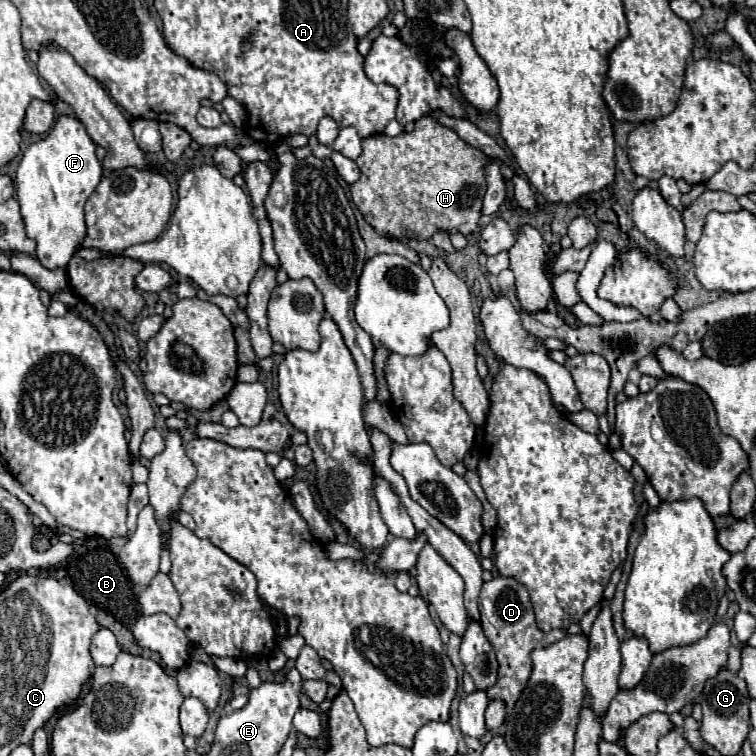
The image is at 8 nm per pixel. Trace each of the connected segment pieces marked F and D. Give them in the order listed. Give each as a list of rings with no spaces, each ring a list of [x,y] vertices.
[[[58,116],[54,128],[42,138],[34,142],[22,156],[22,162],[16,172],[16,194],[22,208],[22,218],[26,224],[26,232],[32,240],[36,240],[36,256],[46,268],[60,268],[68,266],[74,250],[86,238],[86,222],[84,222],[84,204],[88,196],[96,190],[102,178],[102,164],[96,158],[96,144],[86,134],[86,128],[78,118]]]
[[[494,576],[492,580],[482,584],[480,590],[480,618],[482,618],[482,630],[490,644],[496,650],[496,658],[500,664],[498,670],[498,682],[496,686],[488,688],[486,694],[490,700],[504,700],[508,708],[514,708],[514,702],[518,700],[520,692],[524,690],[530,674],[532,674],[532,658],[530,652],[540,646],[548,646],[560,638],[564,638],[568,632],[558,630],[558,632],[542,632],[538,630],[534,622],[534,608],[530,594],[524,584],[520,584],[514,578],[506,576]]]

